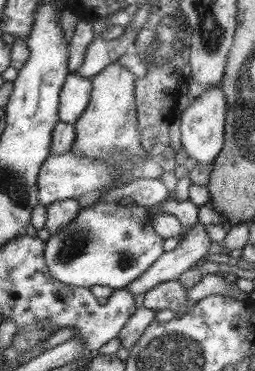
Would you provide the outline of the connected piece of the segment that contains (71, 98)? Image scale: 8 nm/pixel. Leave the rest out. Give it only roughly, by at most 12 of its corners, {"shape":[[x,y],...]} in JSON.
{"shape":[[68,74],[59,122],[73,125],[87,107],[90,79]]}

